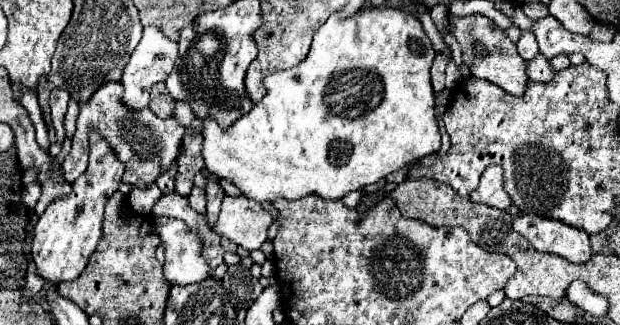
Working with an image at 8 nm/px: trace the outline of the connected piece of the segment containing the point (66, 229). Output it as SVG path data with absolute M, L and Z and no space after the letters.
M91 133L89 141L91 141L91 153L87 171L75 179L69 197L53 201L39 217L39 223L35 225L31 255L37 265L37 275L55 285L63 281L73 281L85 269L91 253L95 251L101 239L101 221L105 203L119 189L119 181L125 169L121 163L117 163L115 153L111 153L111 149L107 147L107 143L99 133Z

